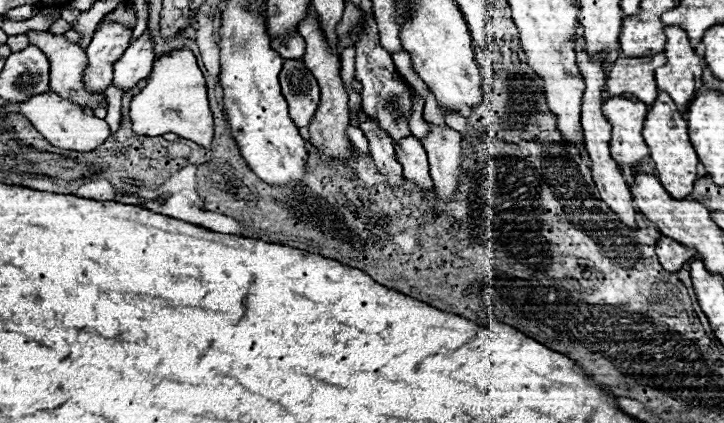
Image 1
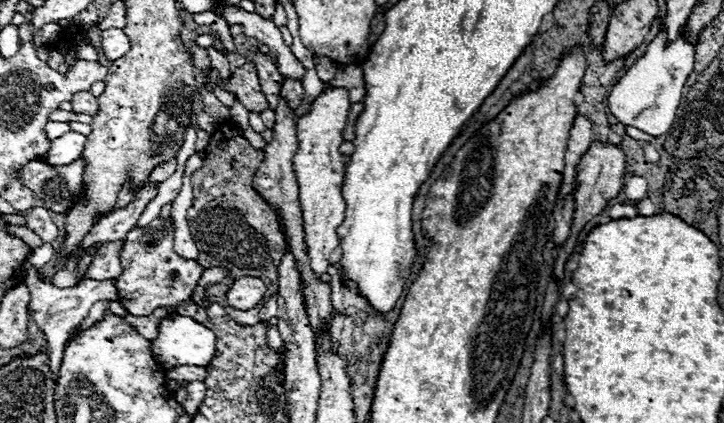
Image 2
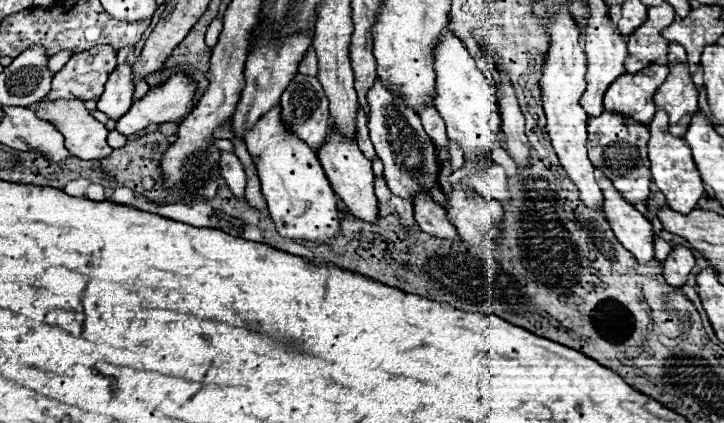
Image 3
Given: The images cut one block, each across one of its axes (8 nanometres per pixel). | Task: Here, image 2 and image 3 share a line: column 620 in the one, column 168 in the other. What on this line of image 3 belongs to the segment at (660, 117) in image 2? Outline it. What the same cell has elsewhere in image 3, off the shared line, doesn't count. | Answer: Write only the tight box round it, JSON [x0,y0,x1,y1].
[116,74,198,136]

